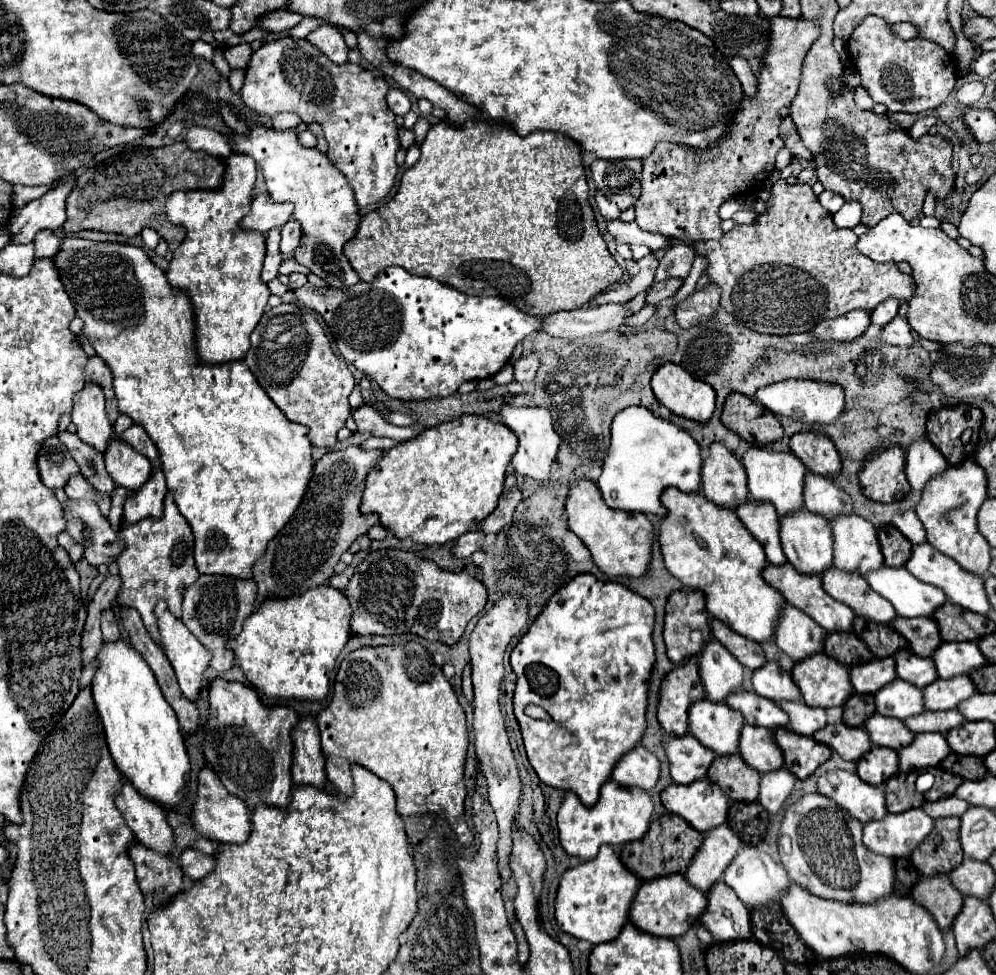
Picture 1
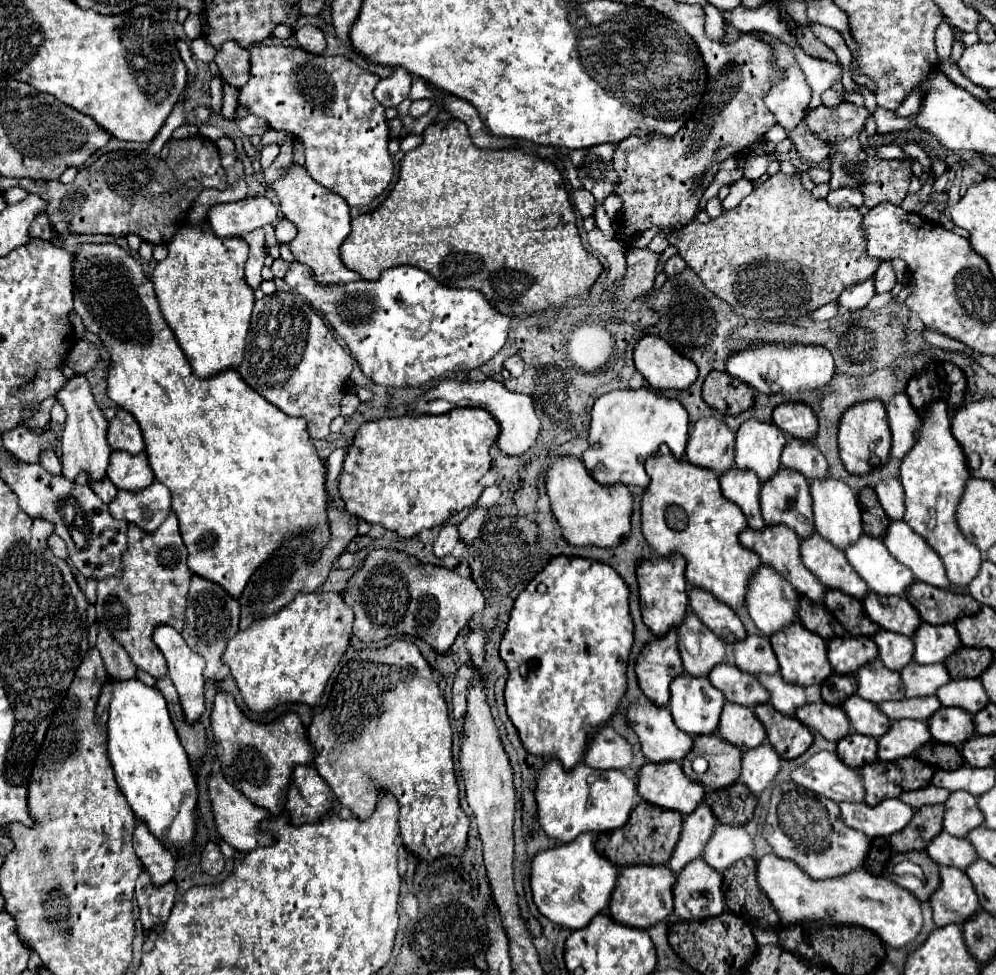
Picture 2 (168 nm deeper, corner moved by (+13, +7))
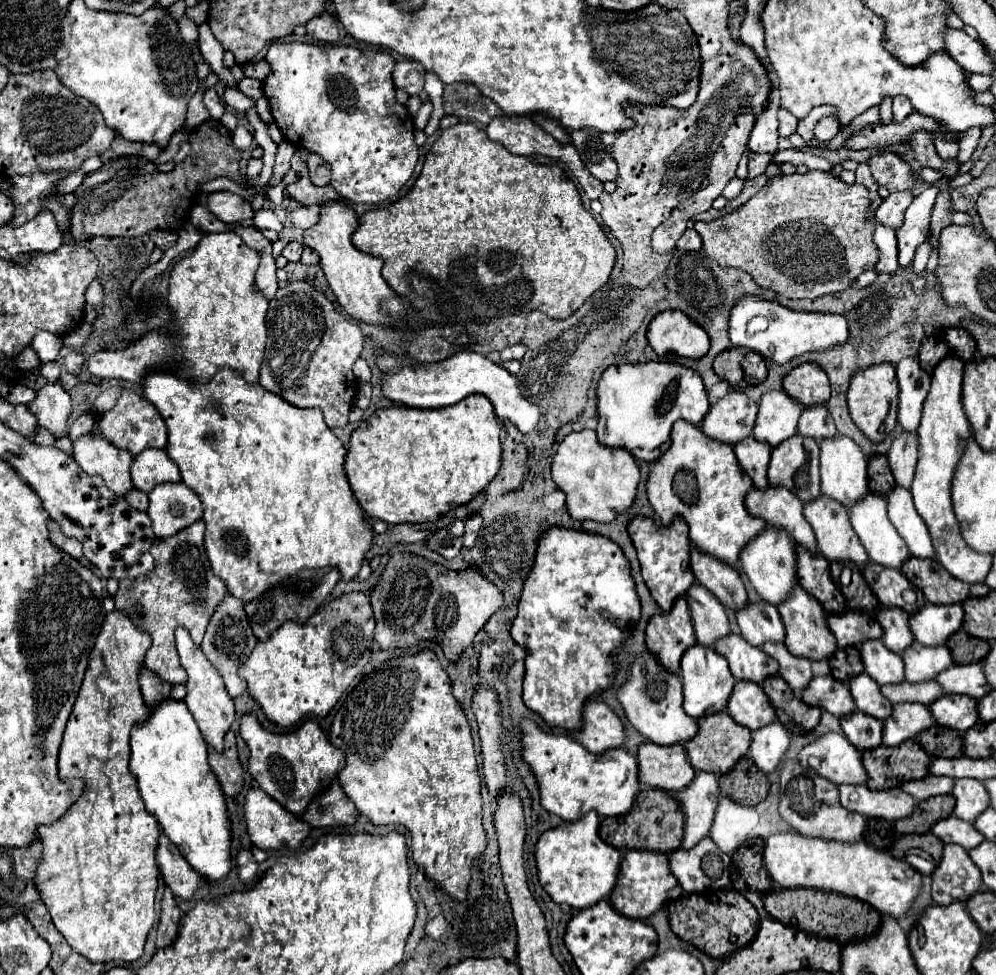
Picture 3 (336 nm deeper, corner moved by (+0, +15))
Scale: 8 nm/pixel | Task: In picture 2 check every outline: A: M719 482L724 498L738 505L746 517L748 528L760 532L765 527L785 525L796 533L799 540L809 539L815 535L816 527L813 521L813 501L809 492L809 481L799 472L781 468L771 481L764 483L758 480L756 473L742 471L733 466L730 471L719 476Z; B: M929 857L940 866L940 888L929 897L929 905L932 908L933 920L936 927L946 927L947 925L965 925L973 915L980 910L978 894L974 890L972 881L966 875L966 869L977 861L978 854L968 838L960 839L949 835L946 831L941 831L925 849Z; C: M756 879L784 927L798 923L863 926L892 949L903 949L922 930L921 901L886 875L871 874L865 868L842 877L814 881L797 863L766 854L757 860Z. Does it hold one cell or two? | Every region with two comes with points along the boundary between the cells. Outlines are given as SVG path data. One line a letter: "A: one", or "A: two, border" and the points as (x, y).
A: two, border (762, 483), (759, 491), (759, 507), (761, 516), (767, 526)
B: two, border (940, 868), (947, 865), (955, 866), (964, 871)
C: one

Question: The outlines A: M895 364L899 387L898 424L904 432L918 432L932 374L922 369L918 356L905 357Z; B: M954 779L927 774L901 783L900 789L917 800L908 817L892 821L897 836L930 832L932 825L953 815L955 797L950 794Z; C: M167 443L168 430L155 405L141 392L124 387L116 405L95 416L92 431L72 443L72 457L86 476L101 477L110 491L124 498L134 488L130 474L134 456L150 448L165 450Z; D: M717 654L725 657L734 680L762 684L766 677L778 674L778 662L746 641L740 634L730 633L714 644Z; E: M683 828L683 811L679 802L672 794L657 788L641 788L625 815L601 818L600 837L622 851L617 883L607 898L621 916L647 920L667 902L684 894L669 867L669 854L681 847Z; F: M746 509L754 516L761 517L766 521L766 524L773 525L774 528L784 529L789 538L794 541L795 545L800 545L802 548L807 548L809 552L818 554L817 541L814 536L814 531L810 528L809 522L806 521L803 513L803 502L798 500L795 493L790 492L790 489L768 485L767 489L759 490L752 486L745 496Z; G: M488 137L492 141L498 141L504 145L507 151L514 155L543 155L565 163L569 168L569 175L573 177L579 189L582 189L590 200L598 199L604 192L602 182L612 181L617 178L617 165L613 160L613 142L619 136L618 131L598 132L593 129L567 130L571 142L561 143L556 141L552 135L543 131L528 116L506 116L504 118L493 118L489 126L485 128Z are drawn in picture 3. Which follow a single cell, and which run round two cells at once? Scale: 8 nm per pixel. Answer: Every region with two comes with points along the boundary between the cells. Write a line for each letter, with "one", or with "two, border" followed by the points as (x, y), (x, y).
A: one
B: two, border (949, 794), (937, 794), (917, 802)
C: two, border (91, 431), (93, 435), (101, 436), (114, 446), (124, 448), (133, 456)
D: one
E: two, border (622, 851), (628, 848), (638, 848), (668, 854)
F: one
G: two, border (571, 142), (584, 166), (601, 182)

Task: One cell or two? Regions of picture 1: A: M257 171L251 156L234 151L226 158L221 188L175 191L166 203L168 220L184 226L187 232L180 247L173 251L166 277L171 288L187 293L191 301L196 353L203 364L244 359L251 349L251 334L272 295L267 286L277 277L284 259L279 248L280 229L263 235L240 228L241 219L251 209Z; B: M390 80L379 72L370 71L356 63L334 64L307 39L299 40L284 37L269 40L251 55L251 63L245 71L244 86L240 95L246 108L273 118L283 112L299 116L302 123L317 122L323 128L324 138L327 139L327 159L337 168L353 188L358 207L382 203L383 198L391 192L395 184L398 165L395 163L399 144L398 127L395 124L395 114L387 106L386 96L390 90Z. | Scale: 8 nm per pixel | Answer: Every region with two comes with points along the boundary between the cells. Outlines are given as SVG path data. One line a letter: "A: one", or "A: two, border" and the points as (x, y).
A: two, border (265, 235), (265, 255), (259, 277), (267, 284)
B: one

